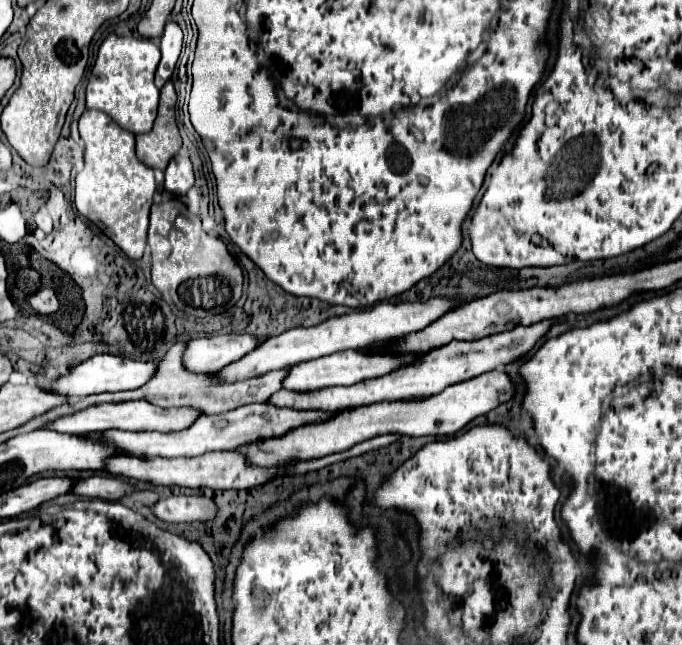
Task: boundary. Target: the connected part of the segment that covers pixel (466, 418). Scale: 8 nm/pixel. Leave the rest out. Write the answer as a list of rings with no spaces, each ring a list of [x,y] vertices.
[[[490,371],[482,373],[474,379],[456,383],[446,387],[442,393],[416,399],[416,401],[382,401],[372,403],[368,407],[356,407],[342,411],[340,415],[334,415],[330,421],[324,423],[310,423],[304,427],[298,427],[296,431],[288,431],[288,435],[280,439],[264,439],[260,443],[252,443],[248,447],[242,447],[240,451],[248,457],[250,463],[272,467],[278,463],[286,463],[290,459],[318,459],[330,453],[340,453],[348,447],[354,447],[356,443],[362,443],[366,439],[372,439],[376,435],[384,433],[398,433],[398,435],[454,435],[464,425],[468,425],[478,415],[484,415],[492,409],[496,409],[500,403],[510,401],[516,395],[514,379],[504,371]]]

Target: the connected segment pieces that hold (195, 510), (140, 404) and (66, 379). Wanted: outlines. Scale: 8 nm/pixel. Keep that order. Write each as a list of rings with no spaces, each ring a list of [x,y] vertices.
[[[178,495],[158,501],[154,505],[158,519],[168,523],[194,523],[212,521],[216,517],[216,503],[206,495]]]
[[[126,401],[126,403],[102,403],[98,407],[88,407],[86,411],[74,413],[70,417],[58,419],[50,425],[48,429],[54,429],[58,433],[70,433],[70,435],[82,435],[82,433],[92,433],[92,431],[108,431],[108,429],[122,429],[122,431],[182,431],[188,429],[202,413],[196,411],[194,407],[172,407],[172,409],[162,409],[156,407],[148,401]]]
[[[94,355],[88,361],[76,365],[70,369],[68,375],[60,377],[54,385],[52,391],[68,397],[86,397],[92,393],[114,393],[114,391],[130,391],[142,387],[148,379],[152,379],[152,373],[156,373],[156,361],[134,361],[128,357],[120,355]]]

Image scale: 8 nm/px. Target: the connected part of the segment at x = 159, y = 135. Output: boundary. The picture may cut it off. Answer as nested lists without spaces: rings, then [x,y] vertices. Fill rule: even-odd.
[[[172,81],[160,89],[160,107],[154,129],[144,135],[136,135],[136,155],[152,169],[166,169],[170,159],[180,151],[182,139],[174,119],[176,91]]]

